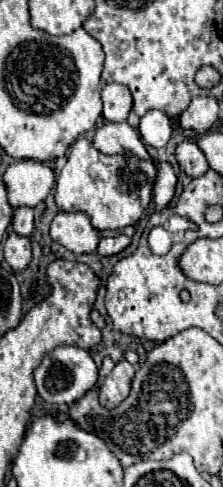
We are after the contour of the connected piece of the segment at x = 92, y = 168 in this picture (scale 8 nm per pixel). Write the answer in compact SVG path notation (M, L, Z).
M79 137L69 151L67 163L59 173L57 185L55 185L55 203L61 211L67 213L87 213L91 217L91 223L95 229L123 229L129 225L135 225L139 217L143 215L145 207L149 205L153 197L153 183L155 183L155 163L153 161L141 161L135 155L105 155L99 153L91 145L91 137Z

